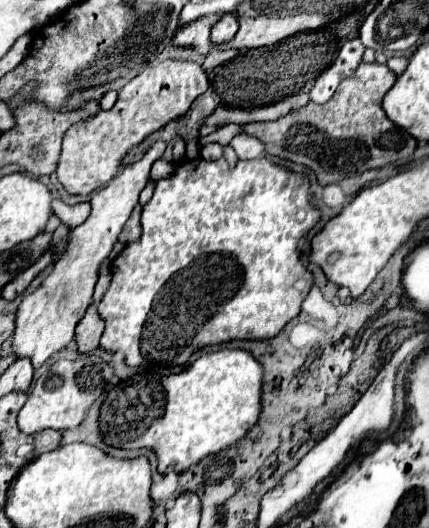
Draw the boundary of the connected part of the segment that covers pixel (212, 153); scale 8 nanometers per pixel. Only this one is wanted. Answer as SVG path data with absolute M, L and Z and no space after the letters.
M209 143L201 149L201 157L203 159L221 159L223 157L223 145L219 143Z

